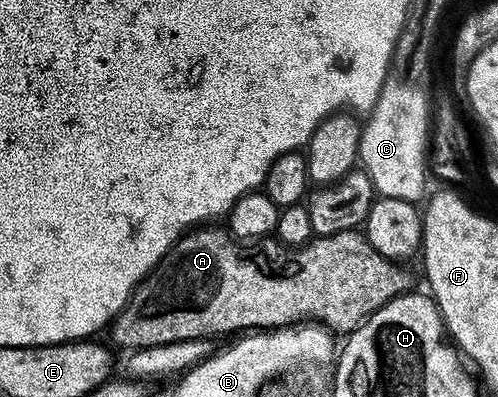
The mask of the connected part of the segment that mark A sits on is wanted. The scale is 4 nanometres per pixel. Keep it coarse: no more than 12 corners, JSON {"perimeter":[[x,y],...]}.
{"perimeter":[[191,229],[110,324],[116,348],[314,321],[412,290],[357,229],[280,271]]}

